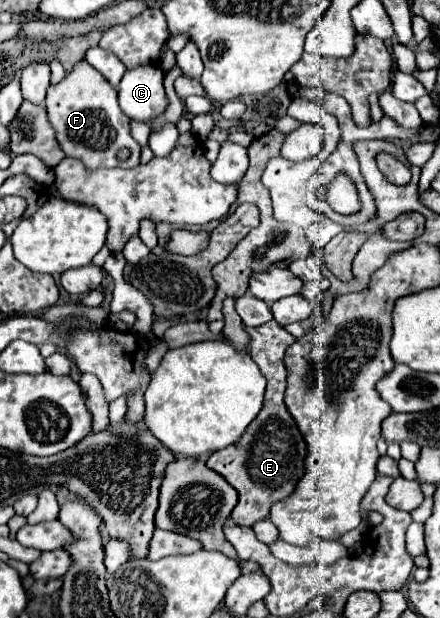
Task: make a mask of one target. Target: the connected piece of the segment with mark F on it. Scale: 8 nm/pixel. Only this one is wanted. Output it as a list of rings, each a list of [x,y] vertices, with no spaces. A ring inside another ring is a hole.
[[[78,61],[80,65],[74,65],[74,69],[56,85],[48,87],[46,95],[46,109],[48,109],[48,119],[52,127],[56,129],[56,139],[62,145],[66,157],[76,157],[80,159],[88,169],[102,169],[102,167],[136,167],[140,163],[140,145],[132,139],[130,135],[130,125],[128,117],[120,111],[118,107],[118,93],[116,89],[86,61]],[[128,149],[130,157],[120,161],[118,151]]]

